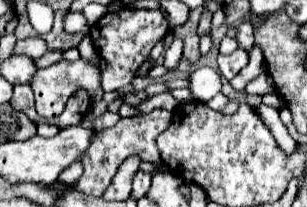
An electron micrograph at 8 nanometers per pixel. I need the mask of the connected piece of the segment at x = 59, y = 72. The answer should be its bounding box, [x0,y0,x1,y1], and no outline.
[29,59,103,117]

